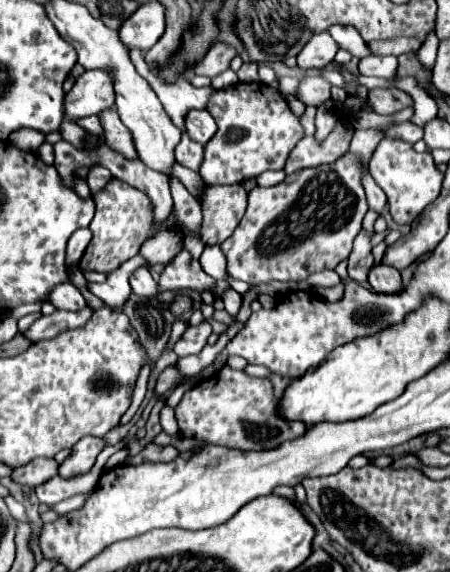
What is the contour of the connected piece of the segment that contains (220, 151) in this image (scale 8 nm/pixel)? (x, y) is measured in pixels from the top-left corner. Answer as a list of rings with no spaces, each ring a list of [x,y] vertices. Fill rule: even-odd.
[[[259,81],[215,91],[207,111],[219,127],[217,135],[205,145],[205,159],[199,169],[201,179],[209,185],[233,185],[269,169],[283,169],[289,151],[303,137],[303,127],[281,93]]]

